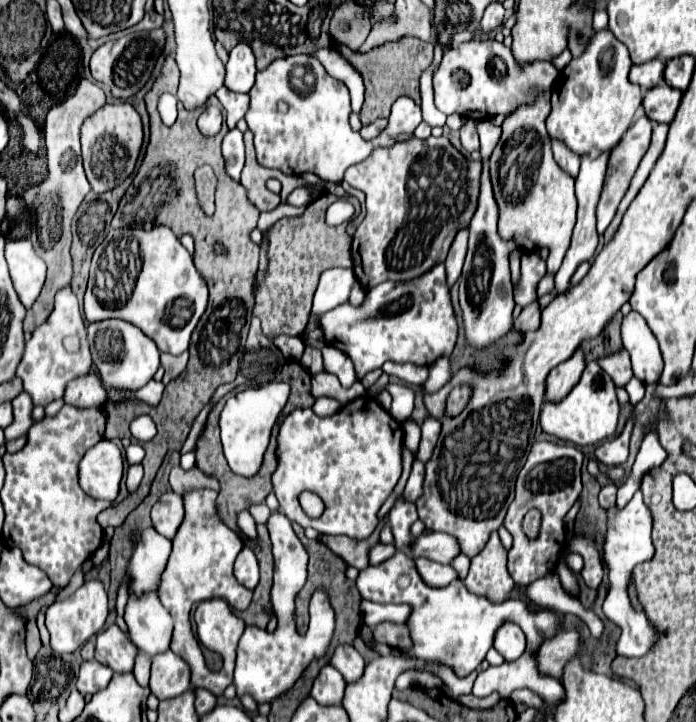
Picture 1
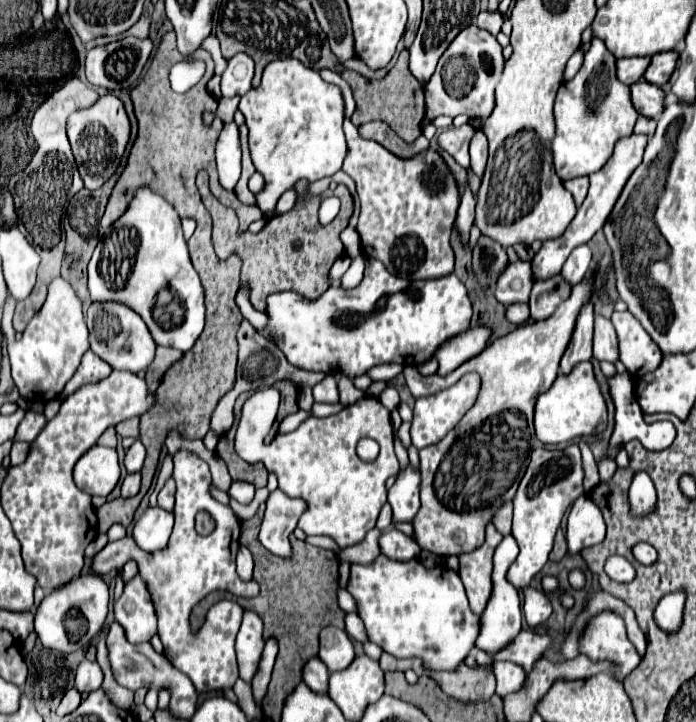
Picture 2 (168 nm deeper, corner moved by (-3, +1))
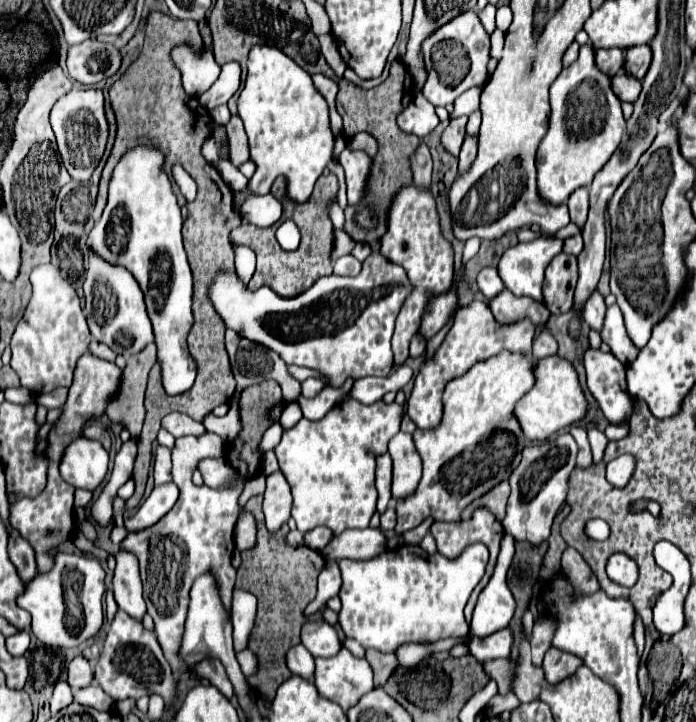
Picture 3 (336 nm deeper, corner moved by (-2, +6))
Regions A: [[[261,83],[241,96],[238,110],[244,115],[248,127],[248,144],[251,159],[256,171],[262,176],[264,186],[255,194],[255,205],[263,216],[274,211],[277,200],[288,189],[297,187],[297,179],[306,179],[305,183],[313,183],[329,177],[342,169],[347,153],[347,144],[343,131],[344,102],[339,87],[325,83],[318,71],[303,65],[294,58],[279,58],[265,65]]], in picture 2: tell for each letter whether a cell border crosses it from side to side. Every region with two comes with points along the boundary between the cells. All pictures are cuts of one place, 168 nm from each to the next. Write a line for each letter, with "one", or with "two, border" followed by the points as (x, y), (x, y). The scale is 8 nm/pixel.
A: one

